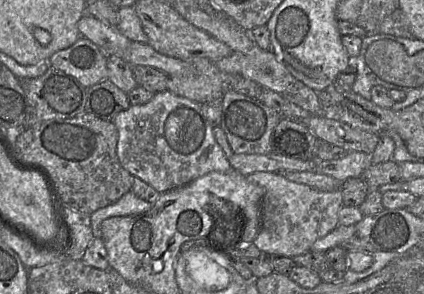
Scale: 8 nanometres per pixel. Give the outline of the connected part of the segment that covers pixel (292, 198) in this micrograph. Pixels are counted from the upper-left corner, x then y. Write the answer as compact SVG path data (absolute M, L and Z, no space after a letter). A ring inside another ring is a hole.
M259 171L246 176L247 180L264 189L261 202L261 229L253 243L265 254L293 258L311 251L316 240L338 225L338 212L343 205L341 189L323 192L286 179L282 173Z

